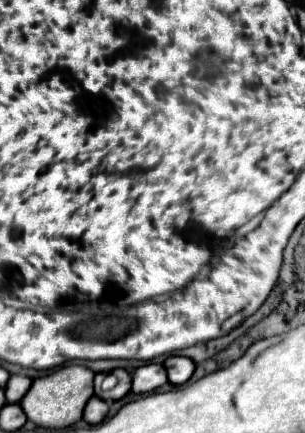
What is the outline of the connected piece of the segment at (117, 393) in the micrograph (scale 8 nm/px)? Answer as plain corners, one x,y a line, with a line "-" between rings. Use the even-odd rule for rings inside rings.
113,370
113,374
119,378
119,384
113,388
113,390
109,390
109,392
103,392
101,390
101,382
103,382
103,378
105,378
105,374
97,374
95,376
95,396
99,396
101,400
111,400
111,402
115,402
115,400
121,400
129,390
131,390
131,376
125,372
125,370

